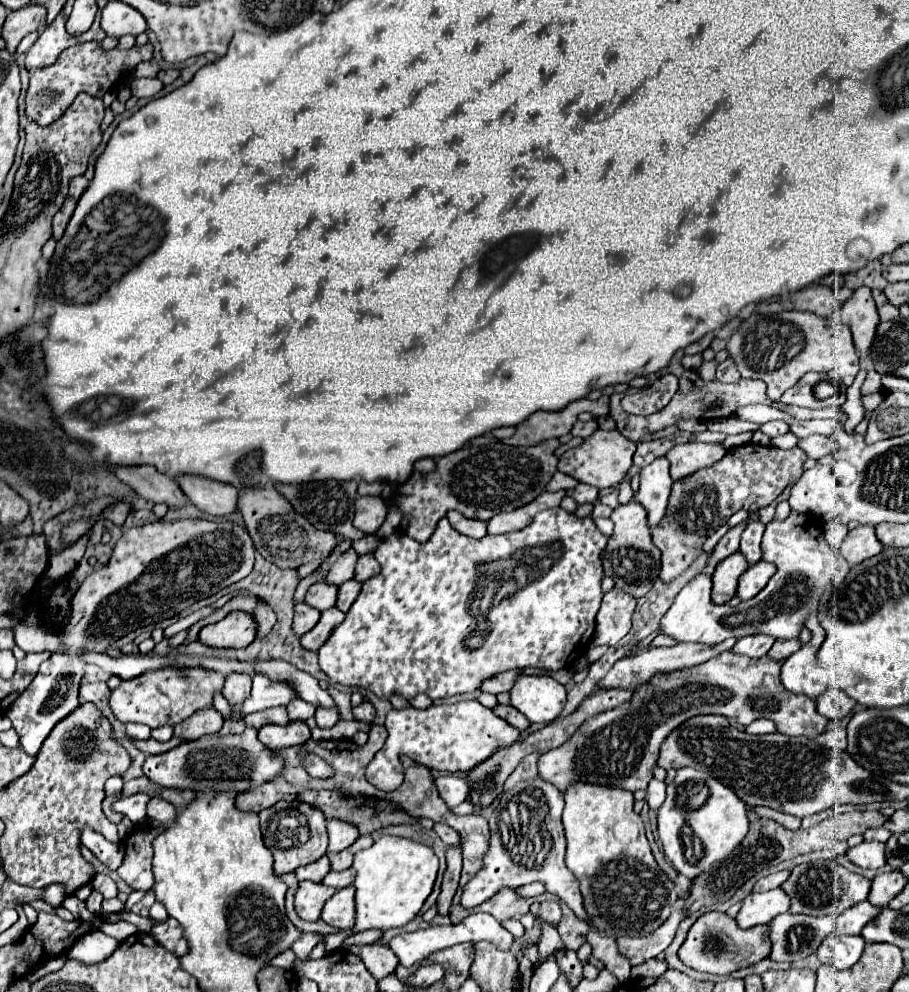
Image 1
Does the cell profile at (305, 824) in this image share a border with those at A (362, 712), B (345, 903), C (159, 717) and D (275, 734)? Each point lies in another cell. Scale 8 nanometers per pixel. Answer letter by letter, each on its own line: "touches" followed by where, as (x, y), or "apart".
A: apart
B: apart
C: apart
D: apart

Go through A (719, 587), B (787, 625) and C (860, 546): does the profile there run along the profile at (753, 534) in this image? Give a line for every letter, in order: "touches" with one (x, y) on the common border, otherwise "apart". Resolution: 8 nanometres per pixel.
A: touches (744, 557)
B: touches (760, 542)
C: apart

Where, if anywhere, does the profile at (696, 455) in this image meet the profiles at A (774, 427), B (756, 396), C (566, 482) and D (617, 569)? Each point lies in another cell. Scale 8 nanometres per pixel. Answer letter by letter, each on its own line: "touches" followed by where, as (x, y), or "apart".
A: apart
B: apart
C: apart
D: apart

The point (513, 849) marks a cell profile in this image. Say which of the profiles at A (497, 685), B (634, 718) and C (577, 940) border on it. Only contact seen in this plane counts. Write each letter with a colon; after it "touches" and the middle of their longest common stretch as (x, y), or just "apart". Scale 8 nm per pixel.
A: apart
B: touches (551, 783)
C: touches (573, 911)

